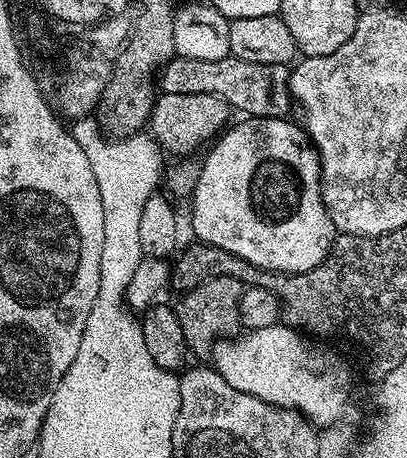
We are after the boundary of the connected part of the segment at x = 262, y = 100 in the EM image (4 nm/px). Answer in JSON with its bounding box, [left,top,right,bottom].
[159,55,290,119]

